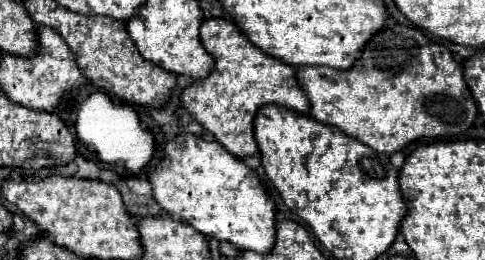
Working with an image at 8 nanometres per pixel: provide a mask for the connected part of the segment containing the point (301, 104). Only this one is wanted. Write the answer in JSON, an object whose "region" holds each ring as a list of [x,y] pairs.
{"region":[[[205,19],[201,23],[199,37],[207,53],[215,59],[215,67],[205,79],[191,83],[179,95],[179,101],[183,109],[187,109],[187,113],[191,113],[191,117],[195,117],[195,121],[235,157],[243,159],[257,153],[253,117],[261,105],[277,103],[291,111],[307,113],[307,97],[303,97],[303,93],[299,93],[299,85],[295,85],[295,67],[259,51],[229,19]]]}

